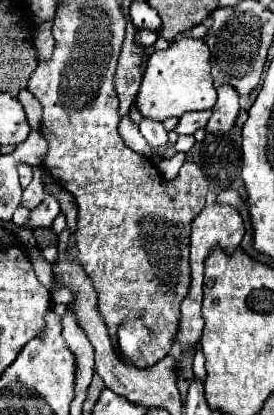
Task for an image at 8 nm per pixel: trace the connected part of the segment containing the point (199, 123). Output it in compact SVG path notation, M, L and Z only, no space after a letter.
M206 109L206 111L192 111L192 113L182 115L182 119L180 119L178 127L176 127L176 133L178 133L178 135L194 135L196 129L206 127L210 115L212 115L212 113L210 113L208 109Z

